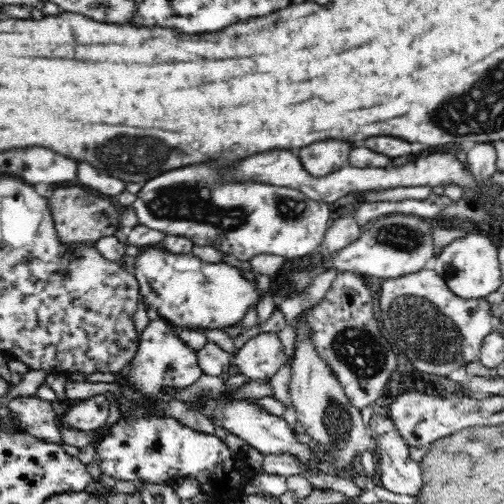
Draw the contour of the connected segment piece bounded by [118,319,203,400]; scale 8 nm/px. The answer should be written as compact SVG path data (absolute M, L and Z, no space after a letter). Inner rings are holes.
M164 319L152 320L148 323L146 330L139 338L139 348L133 359L120 373L122 377L126 378L118 380L118 384L136 387L140 392L154 398L154 400L167 398L161 390L165 387L187 388L203 376L203 371L198 365L197 352L187 346Z

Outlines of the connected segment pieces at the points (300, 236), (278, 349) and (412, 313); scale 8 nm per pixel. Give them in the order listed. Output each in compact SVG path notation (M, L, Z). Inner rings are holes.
M216 162L186 165L152 177L143 183L132 207L138 224L148 229L160 231L164 236L183 236L194 244L212 246L223 254L234 254L236 258L247 261L259 254L274 254L290 259L314 252L322 244L333 209L332 204L312 200L293 188L252 181L220 183Z
M260 333L237 350L233 364L251 381L269 380L287 362L284 346L276 334Z
M420 269L412 274L382 280L380 318L392 342L422 373L448 377L461 367L479 360L484 338L495 331L493 306L484 298L462 299L450 290L434 269Z

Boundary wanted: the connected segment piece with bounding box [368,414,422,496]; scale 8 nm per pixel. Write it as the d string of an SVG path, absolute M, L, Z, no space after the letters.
M373 414L369 429L381 460L382 486L396 494L418 496L422 488L419 462L410 459L409 448L389 416Z

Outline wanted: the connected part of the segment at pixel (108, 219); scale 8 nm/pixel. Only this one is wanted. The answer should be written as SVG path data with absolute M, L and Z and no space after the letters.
M60 186L53 190L49 198L51 213L53 214L56 235L62 245L66 245L67 254L74 253L78 245L95 246L95 242L105 236L112 236L120 228L120 214L118 207L114 207L110 199L98 198L83 187Z

